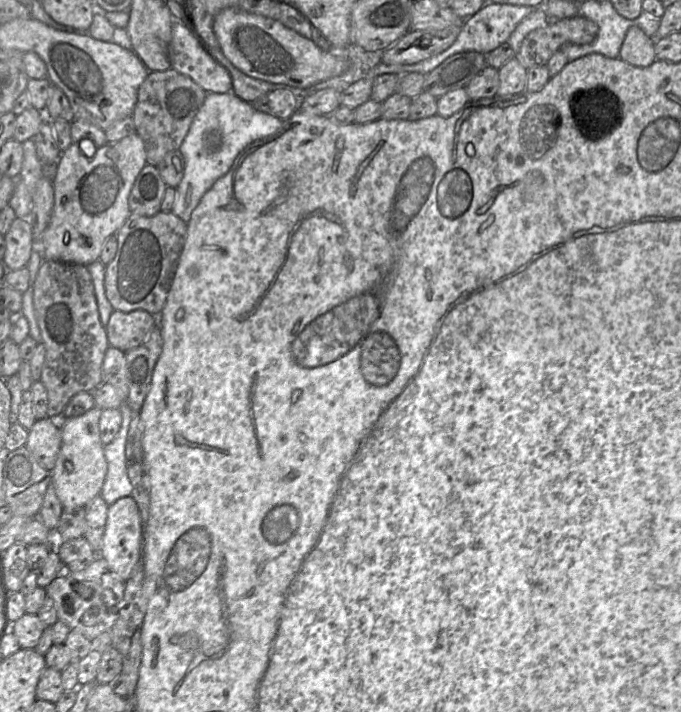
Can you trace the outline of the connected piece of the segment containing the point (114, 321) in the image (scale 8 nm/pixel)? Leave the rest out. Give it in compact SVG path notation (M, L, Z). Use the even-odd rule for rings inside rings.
M114 310L106 326L110 346L127 352L141 345L158 326L158 318L144 310Z

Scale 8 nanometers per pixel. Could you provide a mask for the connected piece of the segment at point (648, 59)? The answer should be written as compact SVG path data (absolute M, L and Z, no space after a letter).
M632 26L628 29L620 48L619 58L636 67L648 67L656 61L655 39Z

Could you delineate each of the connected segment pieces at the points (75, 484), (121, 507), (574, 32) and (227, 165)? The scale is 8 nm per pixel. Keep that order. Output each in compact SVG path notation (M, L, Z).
M94 406L84 414L61 418L61 447L53 470L51 484L63 508L85 507L100 495L107 474L104 444L100 439L99 421L102 410Z
M132 496L122 497L108 507L102 547L97 556L101 556L123 580L127 580L142 560L142 546L143 524L137 503Z
M578 15L565 19L549 19L545 27L534 29L525 36L515 58L526 69L546 65L552 54L563 44L589 44L597 34L597 24Z
M207 92L179 150L184 156L184 175L176 189L171 212L189 222L192 211L205 192L231 168L242 150L260 139L270 137L283 127L283 120L255 109L233 92Z

